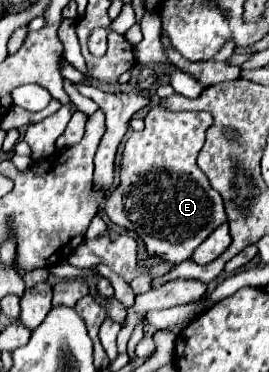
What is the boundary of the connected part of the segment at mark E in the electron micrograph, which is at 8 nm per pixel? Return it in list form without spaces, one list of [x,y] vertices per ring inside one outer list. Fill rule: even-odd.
[[[154,106],[146,118],[146,128],[142,132],[132,132],[126,140],[122,162],[120,162],[120,184],[108,194],[104,202],[104,212],[112,224],[136,232],[150,256],[162,258],[162,262],[180,264],[192,256],[192,252],[218,228],[226,222],[226,212],[222,196],[210,186],[206,174],[198,168],[196,158],[204,146],[206,130],[212,124],[212,116],[204,112],[170,112],[162,106]]]

